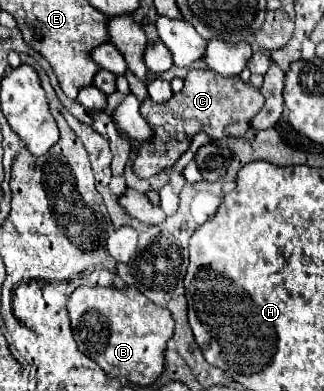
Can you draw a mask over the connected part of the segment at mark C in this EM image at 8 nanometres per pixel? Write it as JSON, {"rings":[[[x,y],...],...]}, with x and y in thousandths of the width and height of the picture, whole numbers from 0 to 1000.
{"rings":[[[583,179],[565,230],[534,240],[515,261],[485,266],[454,251],[435,266],[435,297],[454,307],[454,317],[466,317],[472,348],[454,358],[454,368],[429,368],[410,384],[410,440],[441,460],[491,445],[583,384],[590,353],[608,338],[639,338],[657,348],[657,358],[682,358],[694,348],[750,348],[769,332],[775,302],[806,281],[806,271],[812,246],[775,210],[750,210],[738,194],[694,199],[645,179]]]}

